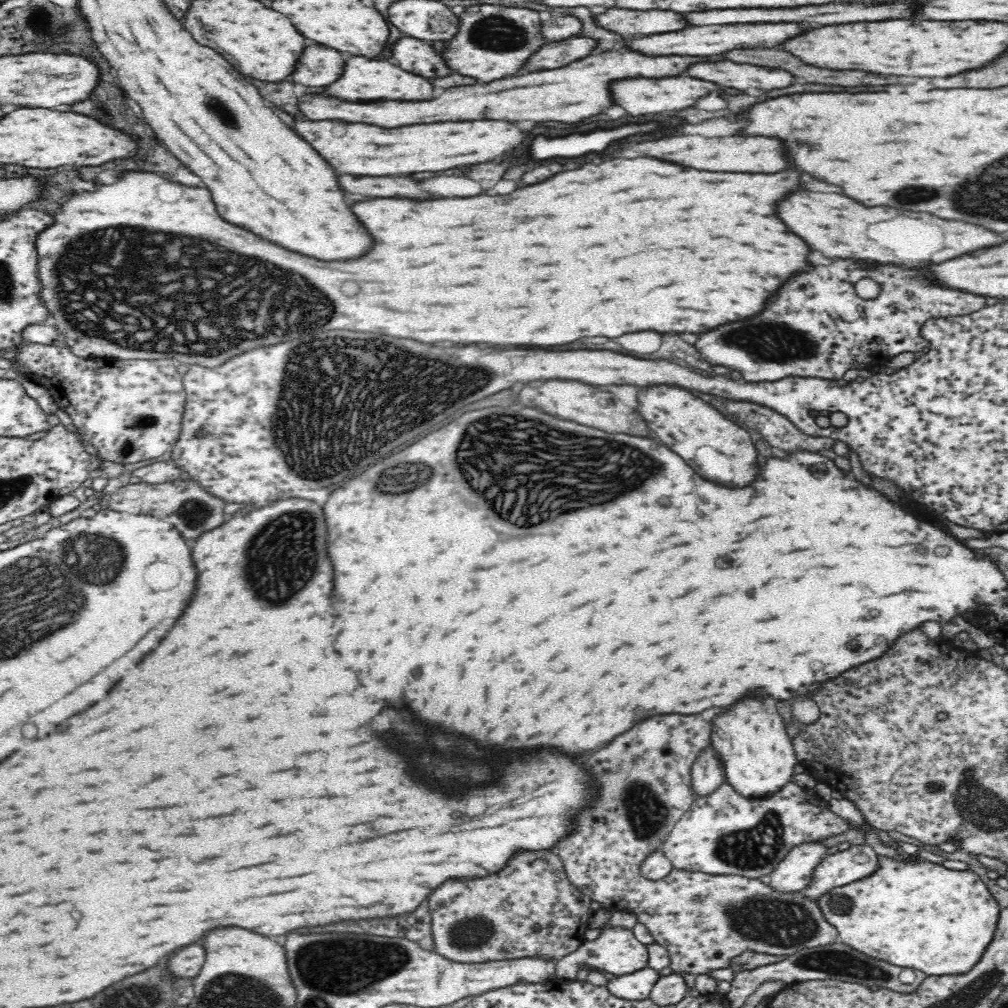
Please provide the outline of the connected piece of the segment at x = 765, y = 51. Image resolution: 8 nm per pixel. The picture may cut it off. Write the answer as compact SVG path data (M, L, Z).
M760 48L760 50L730 50L722 54L722 58L742 64L754 64L754 66L768 66L768 68L780 68L790 72L796 78L802 78L804 82L816 82L816 84L838 84L838 86L860 86L860 78L864 72L860 70L820 70L814 66L806 66L798 62L798 58L790 56L788 52L772 50L772 48Z

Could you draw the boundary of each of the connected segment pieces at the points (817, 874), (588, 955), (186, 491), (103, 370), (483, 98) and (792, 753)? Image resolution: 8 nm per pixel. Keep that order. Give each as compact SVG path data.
M852 846L844 852L830 854L814 868L810 874L808 888L802 890L802 896L808 900L818 900L832 888L846 886L860 878L870 876L878 868L878 852L866 846Z
M606 926L606 928L600 930L600 934L594 940L590 940L590 942L586 940L576 952L570 952L562 960L554 962L554 980L556 982L562 982L562 980L574 982L578 978L578 970L582 966L602 968L602 970L606 970L608 974L614 974L614 976L630 976L630 974L648 966L648 948L646 948L646 944L636 940L632 928L622 928L622 926L608 928Z
M192 478L190 480L164 482L164 484L144 484L144 482L134 480L134 482L118 488L108 498L110 510L124 512L124 514L138 514L140 512L146 516L156 516L160 520L170 522L178 532L182 532L180 536L184 536L186 540L194 540L200 534L222 526L228 520L228 516L224 514L226 504L228 502L224 502L224 498L210 494L206 488L200 486L200 482L196 482Z
M22 342L14 350L12 372L22 374L34 384L42 384L50 390L50 396L60 408L60 416L72 424L76 432L86 436L86 446L100 458L114 464L136 464L140 460L150 460L172 450L182 432L182 418L186 408L186 388L184 378L178 374L176 366L168 360L126 360L126 362L100 362L92 366L92 360L76 356L70 348L60 348L54 344Z
M628 50L618 52L604 52L598 56L588 56L576 60L564 68L532 72L524 76L512 76L504 80L496 80L490 84L476 84L476 86L458 86L444 90L438 98L420 100L420 102L374 102L374 104L348 104L330 98L312 98L304 94L300 98L300 108L310 120L344 120L344 122L364 122L376 124L384 128L400 128L408 124L432 124L432 122L466 122L466 120L504 120L504 122L518 122L518 120L532 120L532 122L578 122L582 118L598 114L606 108L612 100L606 88L608 80L628 78L628 76L676 76L688 64L696 62L694 56L640 56Z
M740 698L718 712L712 722L712 746L718 750L728 784L748 798L762 798L778 792L794 776L796 750L786 732L780 712L768 712L762 698Z

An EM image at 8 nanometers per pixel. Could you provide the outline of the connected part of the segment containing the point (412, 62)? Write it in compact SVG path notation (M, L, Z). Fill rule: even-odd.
M398 38L390 46L390 54L400 68L424 78L450 74L440 54L418 38Z

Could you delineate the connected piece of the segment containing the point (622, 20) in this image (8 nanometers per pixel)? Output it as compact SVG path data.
M608 8L600 14L594 14L594 24L616 34L656 34L656 32L674 32L686 28L682 16L672 10L622 10Z

